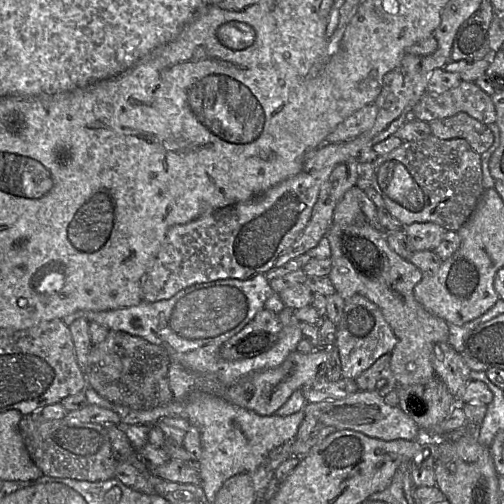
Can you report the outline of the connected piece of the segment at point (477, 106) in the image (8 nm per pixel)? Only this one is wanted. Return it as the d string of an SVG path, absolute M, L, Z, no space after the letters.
M461 81L454 87L442 94L425 93L411 111L411 119L424 122L432 122L438 119L452 117L459 113L465 113L478 121L489 125L496 121L496 109L492 97L479 88L475 82Z

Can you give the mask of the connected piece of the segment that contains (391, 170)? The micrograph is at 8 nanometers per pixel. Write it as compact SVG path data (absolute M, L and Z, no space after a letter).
M432 134L418 141L404 141L392 152L372 162L371 186L379 193L385 209L403 226L432 222L446 231L458 231L475 210L483 192L481 154L476 153L462 138L439 139Z

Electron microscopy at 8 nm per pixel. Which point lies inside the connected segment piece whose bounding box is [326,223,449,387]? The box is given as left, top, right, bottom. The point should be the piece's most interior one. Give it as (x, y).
(363, 263)

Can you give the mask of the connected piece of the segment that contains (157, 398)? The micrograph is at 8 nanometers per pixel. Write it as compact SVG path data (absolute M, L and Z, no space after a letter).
M111 330L102 342L92 345L90 348L87 364L84 368L86 387L92 388L111 403L126 406L132 410L149 410L173 400L168 380L169 365L168 353L161 346L126 332Z

